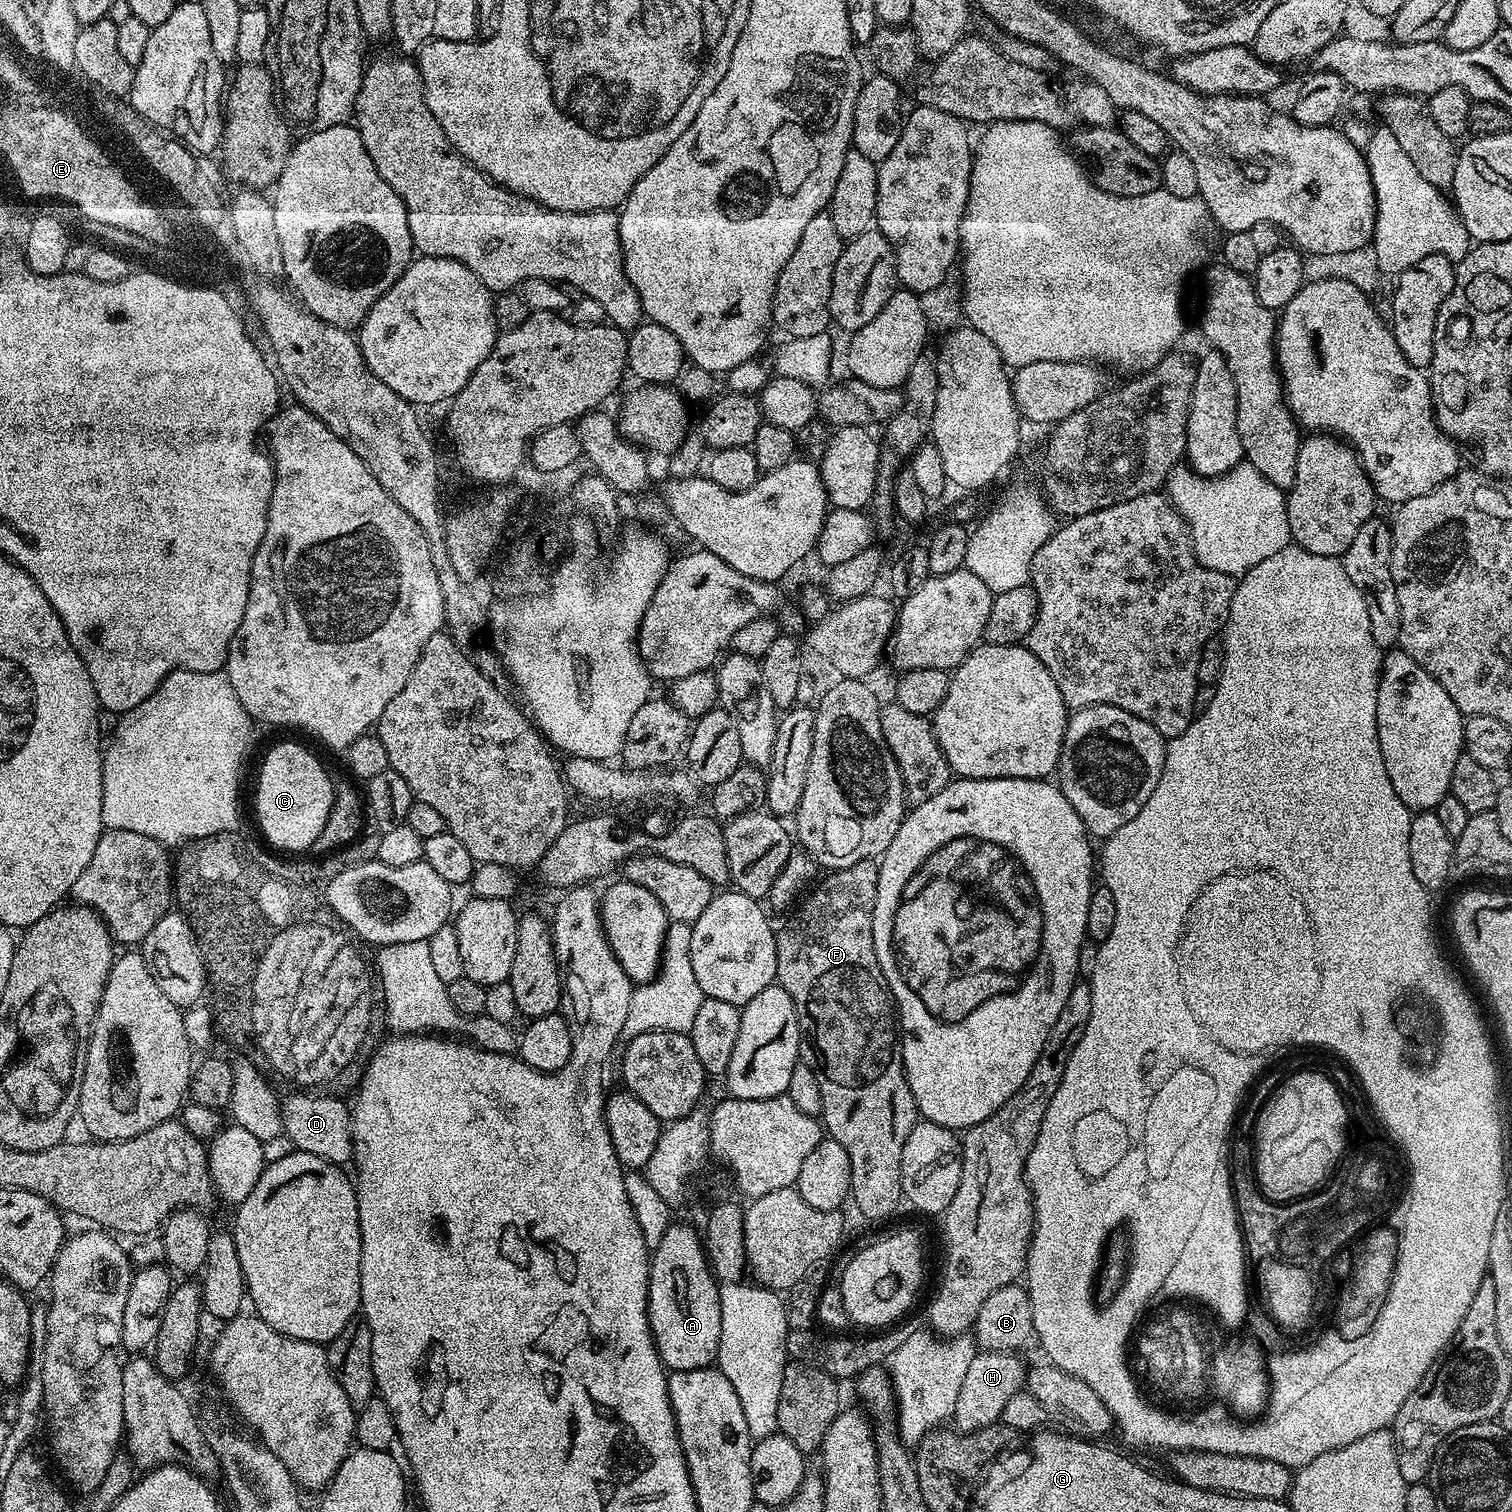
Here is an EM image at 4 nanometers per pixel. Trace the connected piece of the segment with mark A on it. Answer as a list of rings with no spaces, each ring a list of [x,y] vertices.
[[[669,1223],[648,1266],[648,1321],[665,1369],[698,1370],[717,1363],[722,1338],[720,1284],[708,1262],[702,1236],[688,1224]]]

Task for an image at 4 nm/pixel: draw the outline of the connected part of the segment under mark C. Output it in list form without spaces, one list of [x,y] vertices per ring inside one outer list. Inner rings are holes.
[[[284,740],[281,744],[274,745],[265,754],[264,761],[260,764],[260,777],[256,780],[256,820],[260,823],[259,831],[263,839],[276,850],[281,848],[284,852],[307,853],[318,834],[322,834],[326,818],[330,818],[330,806],[334,802],[335,793],[334,780],[328,777],[323,762],[310,749],[303,748],[292,740]]]

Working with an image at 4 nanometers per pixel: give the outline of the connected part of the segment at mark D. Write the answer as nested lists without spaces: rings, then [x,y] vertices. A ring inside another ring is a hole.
[[[300,1094],[283,1101],[283,1135],[293,1149],[326,1158],[331,1164],[347,1165],[353,1159],[352,1118],[349,1105],[335,1100],[332,1094]]]

